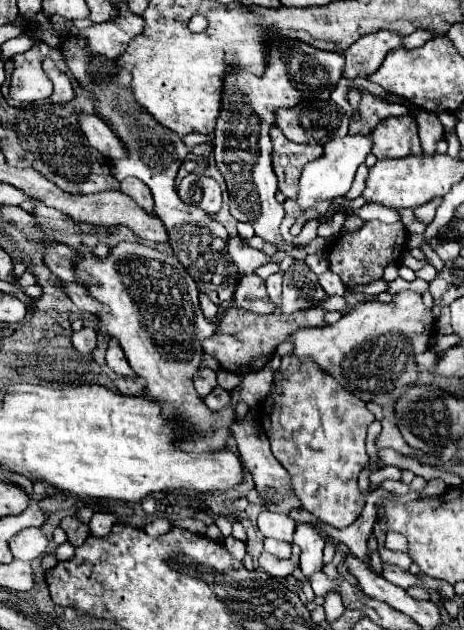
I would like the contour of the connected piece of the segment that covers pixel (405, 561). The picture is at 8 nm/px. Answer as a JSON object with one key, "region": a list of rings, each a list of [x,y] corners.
{"region":[[[384,543],[378,545],[378,555],[380,555],[382,563],[386,563],[386,565],[396,565],[396,567],[400,567],[400,569],[408,569],[410,563],[412,563],[410,557],[408,557],[408,553],[402,553],[402,551],[388,551],[388,549],[384,547]]]}

